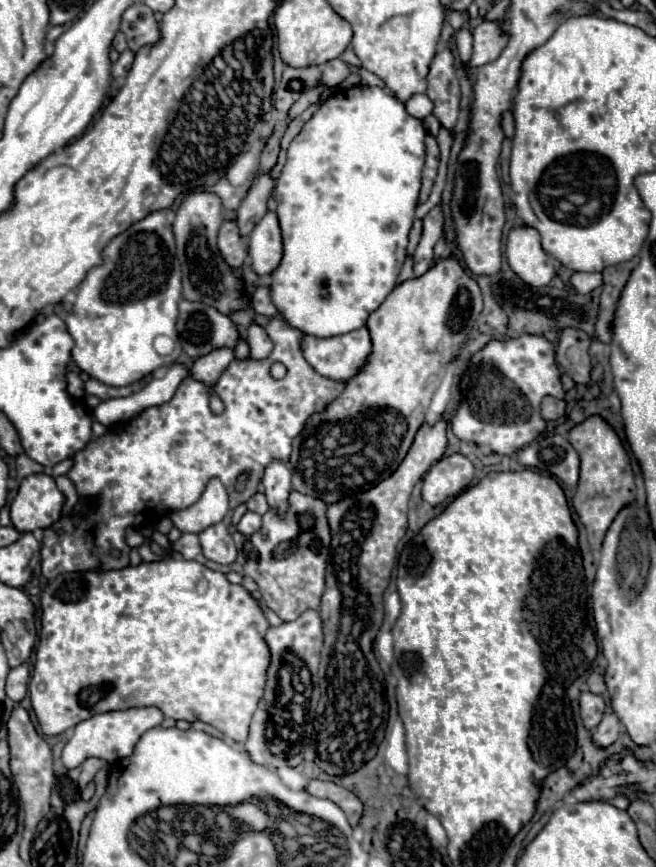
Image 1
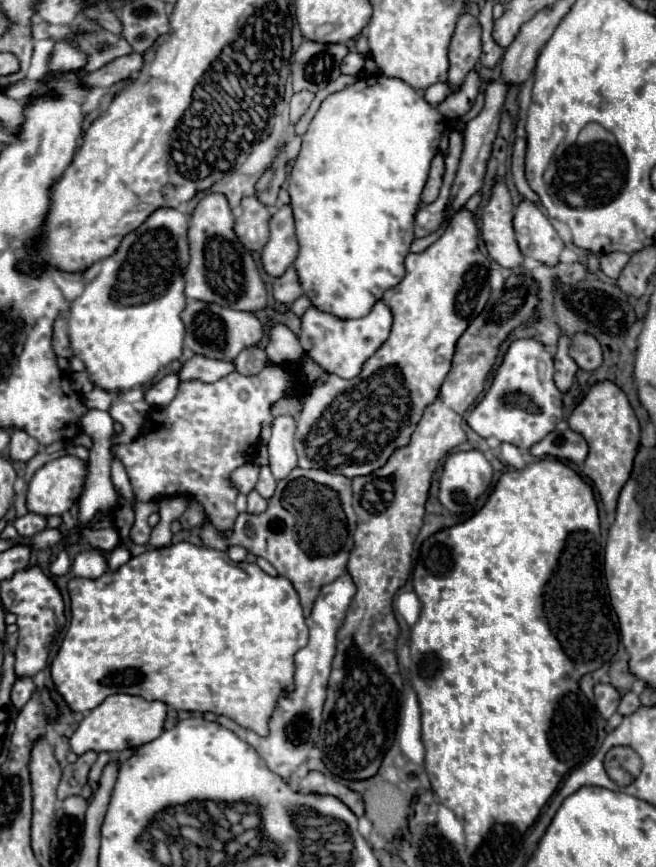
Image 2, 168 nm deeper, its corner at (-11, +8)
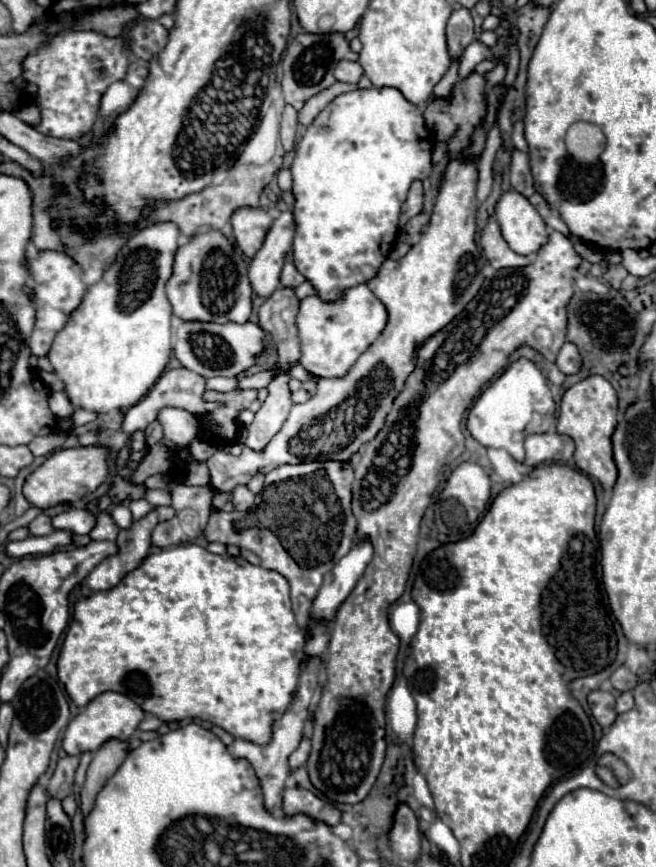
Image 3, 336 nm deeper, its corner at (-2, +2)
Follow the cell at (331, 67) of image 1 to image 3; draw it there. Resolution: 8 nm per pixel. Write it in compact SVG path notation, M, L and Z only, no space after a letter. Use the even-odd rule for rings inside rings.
M348 60L338 62L338 68L334 72L336 80L340 80L340 82L352 82L352 84L356 84L362 74L364 74L362 66L358 62L348 62Z

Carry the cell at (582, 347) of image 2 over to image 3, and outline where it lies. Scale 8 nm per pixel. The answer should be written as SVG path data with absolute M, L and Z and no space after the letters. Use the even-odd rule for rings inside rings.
M564 342L564 346L560 348L558 356L556 356L556 366L564 372L564 374L576 374L582 366L582 358L578 354L576 344L572 342Z

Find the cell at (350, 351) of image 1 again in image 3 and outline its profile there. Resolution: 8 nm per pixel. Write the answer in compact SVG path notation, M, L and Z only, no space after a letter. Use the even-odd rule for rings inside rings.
M364 284L344 290L334 302L324 302L320 296L308 296L302 300L296 320L302 342L300 364L320 378L344 378L360 354L364 354L382 334L386 322L386 306Z

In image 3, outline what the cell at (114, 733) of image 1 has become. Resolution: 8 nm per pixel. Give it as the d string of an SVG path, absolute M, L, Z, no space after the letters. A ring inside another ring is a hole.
M104 692L104 694L96 696L84 708L84 712L80 712L66 726L66 732L62 738L62 748L66 750L66 754L80 756L82 752L92 752L92 750L100 748L110 736L128 740L132 736L132 732L138 728L138 724L142 722L142 718L144 718L144 712L142 712L142 708L138 708L138 704L134 704L134 700L130 700L128 696L124 696L120 692Z

